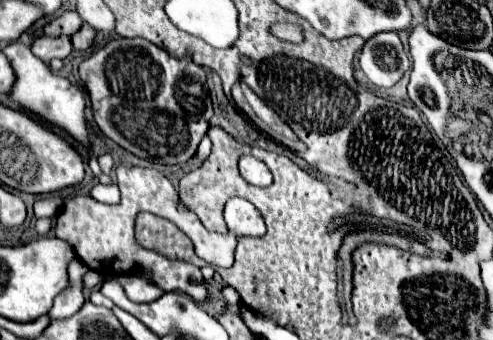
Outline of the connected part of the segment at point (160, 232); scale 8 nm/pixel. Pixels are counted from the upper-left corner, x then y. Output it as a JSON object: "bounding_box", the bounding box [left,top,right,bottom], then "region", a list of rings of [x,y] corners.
{"bounding_box":[136,213,204,267],"region":[[[138,213],[136,217],[136,243],[148,251],[164,255],[172,261],[186,261],[204,267],[204,261],[194,253],[190,237],[186,237],[172,221],[152,213]]]}

